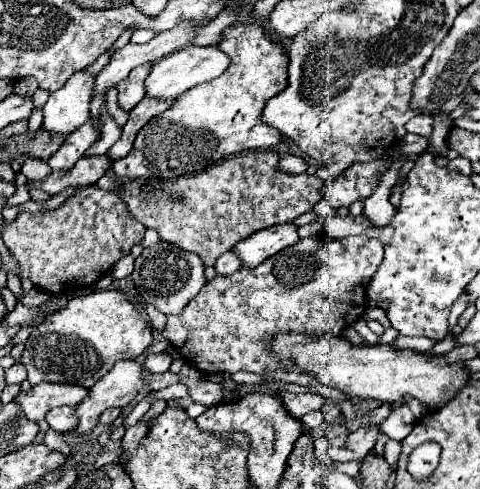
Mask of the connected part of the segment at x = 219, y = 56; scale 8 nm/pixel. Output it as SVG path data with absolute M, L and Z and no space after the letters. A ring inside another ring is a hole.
M190 45L190 47L184 47L168 57L162 57L160 61L154 63L148 79L146 79L146 97L152 97L152 99L158 99L158 101L174 101L176 97L180 97L184 91L192 89L194 85L200 85L200 83L206 83L214 77L218 77L226 67L228 67L230 59L226 53L222 53L216 45L212 47L196 47L196 45Z

